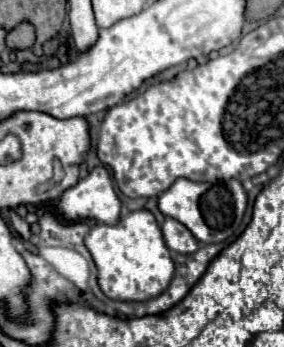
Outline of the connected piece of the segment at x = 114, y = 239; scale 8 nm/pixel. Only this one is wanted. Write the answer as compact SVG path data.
M149 210L123 214L117 224L97 224L89 230L85 246L97 266L99 288L113 300L149 300L165 292L175 266L161 228Z

